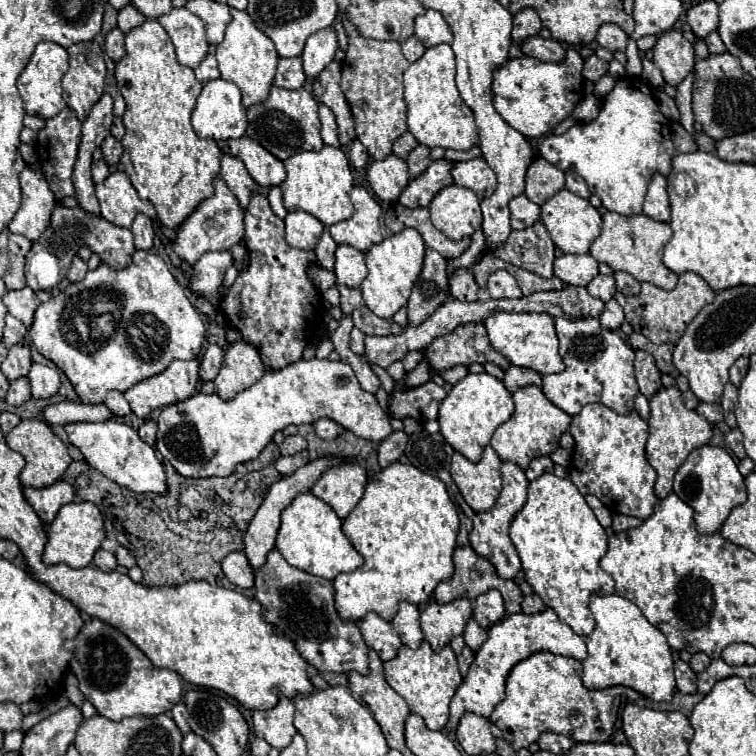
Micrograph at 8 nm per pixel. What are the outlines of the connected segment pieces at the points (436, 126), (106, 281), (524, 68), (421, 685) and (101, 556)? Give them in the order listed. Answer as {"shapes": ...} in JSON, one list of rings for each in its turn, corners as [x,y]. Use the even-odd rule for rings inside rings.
{"shapes":[[[[442,43],[426,53],[404,71],[404,101],[408,107],[408,131],[426,147],[468,151],[478,143],[478,129],[470,107],[456,89],[456,61],[450,45]]],[[[134,251],[134,261],[130,267],[126,269],[120,269],[120,271],[114,271],[110,269],[108,265],[100,265],[98,269],[94,271],[88,271],[86,277],[78,283],[70,283],[62,293],[58,293],[56,297],[52,297],[48,303],[42,303],[38,309],[36,309],[36,315],[34,315],[34,325],[30,329],[30,339],[32,339],[32,345],[36,347],[36,351],[40,355],[44,355],[46,359],[54,361],[68,377],[68,381],[72,383],[74,391],[78,393],[80,401],[82,403],[90,403],[90,405],[98,405],[106,399],[106,393],[116,389],[116,391],[128,391],[132,385],[140,383],[142,379],[148,379],[148,377],[154,377],[158,373],[162,373],[174,359],[196,359],[200,355],[200,349],[202,349],[202,343],[206,339],[206,327],[204,327],[204,321],[200,317],[200,313],[196,311],[196,307],[188,301],[188,297],[184,295],[184,289],[178,285],[178,281],[174,279],[174,275],[168,271],[166,263],[162,257],[154,255],[154,253],[148,253],[148,251]]],[[[568,47],[564,63],[544,63],[534,57],[510,59],[494,71],[494,107],[504,121],[520,131],[524,137],[534,139],[550,133],[560,121],[570,117],[576,103],[584,97],[582,57]]],[[[426,641],[418,649],[402,647],[392,661],[384,663],[384,671],[390,687],[402,699],[406,699],[414,715],[420,715],[430,729],[444,729],[444,725],[448,723],[450,699],[462,683],[462,675],[456,665],[456,655],[450,647],[444,647],[440,653],[434,653]]],[[[98,549],[96,553],[94,553],[94,565],[98,567],[98,569],[102,569],[102,571],[114,571],[116,569],[116,557],[114,557],[114,553],[110,553],[110,551],[104,551],[104,549]]]]}

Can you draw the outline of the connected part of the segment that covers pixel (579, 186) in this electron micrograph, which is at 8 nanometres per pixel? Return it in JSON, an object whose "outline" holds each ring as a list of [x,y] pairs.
{"outline":[[[572,171],[566,173],[566,189],[572,191],[572,193],[576,193],[576,195],[582,197],[582,199],[588,199],[588,197],[590,197],[590,191],[588,191],[584,179],[582,179],[580,175],[572,173]]]}

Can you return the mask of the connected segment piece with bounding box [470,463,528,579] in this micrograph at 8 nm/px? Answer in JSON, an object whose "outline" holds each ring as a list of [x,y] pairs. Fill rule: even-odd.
{"outline":[[[502,463],[500,471],[502,471],[502,491],[500,491],[500,497],[498,497],[496,505],[490,511],[474,515],[474,529],[470,531],[470,547],[480,557],[488,559],[496,567],[496,573],[502,579],[514,579],[516,573],[520,571],[520,557],[518,557],[516,547],[512,545],[512,541],[508,537],[508,529],[510,529],[510,523],[512,523],[514,515],[526,503],[528,479],[526,479],[524,471],[518,465],[514,465],[514,463]]]}

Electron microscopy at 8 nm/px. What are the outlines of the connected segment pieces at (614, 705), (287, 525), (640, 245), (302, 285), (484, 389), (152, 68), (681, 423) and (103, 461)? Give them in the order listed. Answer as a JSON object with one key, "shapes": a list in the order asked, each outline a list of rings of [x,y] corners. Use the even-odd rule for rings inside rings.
{"shapes":[[[[540,651],[518,661],[510,669],[506,697],[494,707],[490,721],[516,751],[536,743],[544,731],[566,735],[576,743],[608,741],[622,701],[628,695],[632,695],[632,691],[620,685],[588,691],[582,685],[582,663],[578,659]]],[[[302,493],[298,495],[284,511],[282,511],[282,523],[276,535],[276,549],[284,555],[284,559],[322,579],[334,579],[340,573],[350,573],[356,571],[364,559],[362,555],[350,545],[346,535],[342,533],[342,521],[334,513],[330,505],[326,505],[322,499],[314,497],[312,493]]],[[[608,211],[604,215],[602,233],[590,247],[590,255],[598,263],[606,263],[612,271],[630,273],[640,283],[648,281],[648,283],[652,283],[656,287],[662,287],[662,289],[674,289],[676,281],[678,281],[678,275],[672,273],[662,263],[662,253],[664,253],[664,247],[670,241],[670,237],[672,237],[672,229],[670,229],[668,223],[654,221],[648,215],[624,217],[624,215],[618,215],[614,211]]],[[[264,195],[250,199],[244,223],[244,245],[250,253],[250,265],[246,271],[240,271],[226,297],[220,301],[220,309],[226,321],[260,351],[266,367],[282,369],[302,359],[304,347],[316,339],[322,325],[324,309],[320,293],[306,275],[306,267],[316,261],[316,255],[314,251],[294,249],[286,243],[284,221],[272,213]]],[[[468,373],[462,381],[458,381],[446,399],[440,403],[438,423],[442,437],[454,447],[454,451],[462,453],[468,461],[478,463],[484,447],[490,443],[496,427],[506,423],[514,413],[514,401],[510,391],[502,381],[488,373]]],[[[146,19],[142,25],[126,33],[126,55],[116,63],[114,79],[126,101],[126,111],[122,117],[126,129],[122,137],[124,155],[120,159],[124,171],[128,173],[138,195],[154,203],[158,221],[170,229],[178,229],[180,223],[198,207],[198,203],[214,193],[212,179],[220,173],[222,151],[218,143],[212,139],[200,139],[190,125],[190,113],[202,91],[202,83],[194,77],[190,67],[178,63],[174,45],[156,19]]],[[[662,387],[652,397],[650,409],[652,409],[652,413],[650,413],[650,419],[648,419],[646,457],[648,457],[648,463],[658,473],[654,493],[656,493],[656,497],[664,499],[672,491],[672,481],[674,481],[674,475],[676,475],[678,467],[686,461],[686,457],[690,455],[692,449],[702,447],[702,445],[706,445],[710,441],[712,427],[696,411],[690,411],[690,409],[684,407],[684,401],[682,401],[682,395],[680,395],[678,387],[670,387],[670,389]]],[[[120,421],[70,423],[64,427],[64,431],[68,435],[68,441],[84,453],[86,461],[104,477],[116,481],[120,487],[126,487],[134,493],[166,493],[166,473],[162,461],[130,425]]]]}

